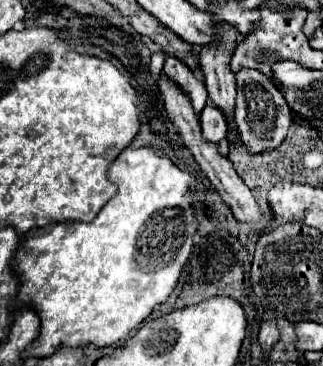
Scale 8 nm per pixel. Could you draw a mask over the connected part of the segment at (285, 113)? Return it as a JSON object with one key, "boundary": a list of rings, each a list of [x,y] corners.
{"boundary":[[[242,68],[236,74],[236,84],[238,84],[238,98],[234,122],[238,126],[242,144],[248,148],[250,154],[262,154],[266,150],[278,148],[286,138],[288,126],[292,124],[292,110],[280,96],[280,90],[262,72],[250,68]]]}

